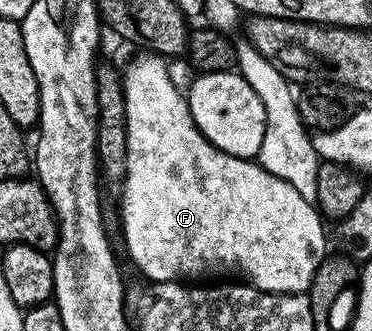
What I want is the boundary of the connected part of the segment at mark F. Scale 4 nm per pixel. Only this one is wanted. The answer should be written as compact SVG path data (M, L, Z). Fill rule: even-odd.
M142 54L146 56L138 56L130 65L127 66L126 72L124 68L124 87L122 93L126 99L126 181L120 186L120 192L122 192L122 208L120 207L120 233L126 239L126 252L130 255L130 260L143 272L144 275L150 279L150 282L154 284L168 284L171 282L182 282L187 278L194 278L190 276L214 276L210 278L230 278L233 272L243 272L245 279L249 283L253 284L255 288L264 290L265 292L300 292L303 294L309 293L310 283L313 280L313 276L317 272L317 268L322 264L324 257L327 255L326 250L326 232L322 229L324 225L323 217L320 215L317 207L311 201L305 200L305 198L296 190L296 186L288 186L288 182L284 182L284 178L276 178L276 174L268 174L268 170L264 170L262 165L255 162L253 159L245 160L244 158L236 158L232 154L224 154L224 150L220 150L216 146L212 146L212 142L208 142L208 138L204 138L204 134L196 126L196 122L192 118L190 113L190 105L187 97L180 89L174 85L174 80L170 77L170 72L166 69L167 61L163 57L157 54Z

